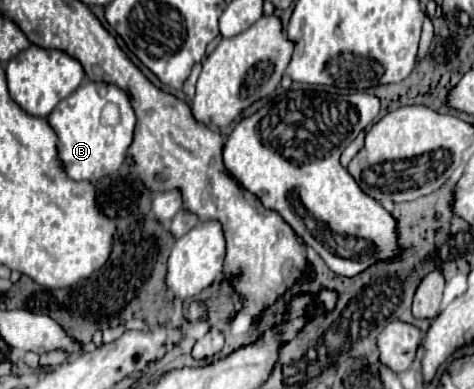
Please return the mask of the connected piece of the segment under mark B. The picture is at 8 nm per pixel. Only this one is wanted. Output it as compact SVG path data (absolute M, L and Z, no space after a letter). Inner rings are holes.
M85 81L77 91L73 91L69 97L65 97L49 115L47 115L49 127L59 137L59 151L57 157L61 159L63 171L67 177L75 181L97 181L105 175L115 173L125 159L127 147L133 141L133 129L135 129L135 113L131 109L129 97L125 91L121 91L115 85L107 83L95 83ZM107 103L115 103L119 107L121 119L115 121L115 125L103 125L101 121L101 109Z

